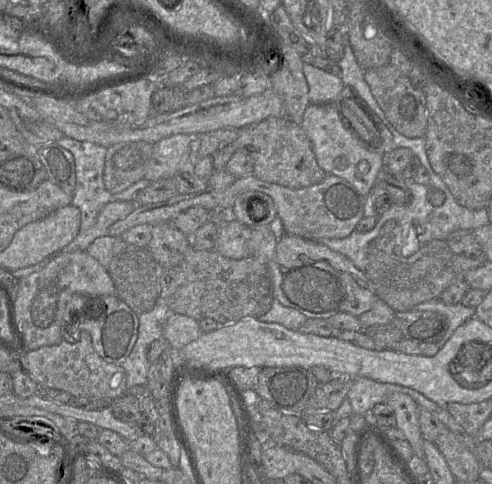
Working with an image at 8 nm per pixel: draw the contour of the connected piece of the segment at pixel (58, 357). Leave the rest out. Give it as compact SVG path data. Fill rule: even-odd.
M80 333L80 339L71 343L62 340L58 344L25 351L20 355L22 369L38 385L39 389L59 389L73 397L96 397L112 401L124 394L135 397L148 394L146 385L136 385L127 389L126 372L121 365L105 361L93 348L90 334Z

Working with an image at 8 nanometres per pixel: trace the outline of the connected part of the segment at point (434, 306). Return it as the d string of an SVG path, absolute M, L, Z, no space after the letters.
M438 298L419 303L412 310L435 311L446 317L448 327L443 337L438 341L440 345L443 342L446 343L459 326L475 317L476 312L475 307L466 307L461 302L457 304L445 304Z

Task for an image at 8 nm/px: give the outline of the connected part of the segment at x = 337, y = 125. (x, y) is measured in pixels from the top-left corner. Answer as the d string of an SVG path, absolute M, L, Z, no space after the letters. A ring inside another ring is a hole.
M334 103L309 104L303 114L301 128L311 142L319 167L326 175L341 177L367 197L377 183L380 169L386 165L386 155L364 148L343 125Z

